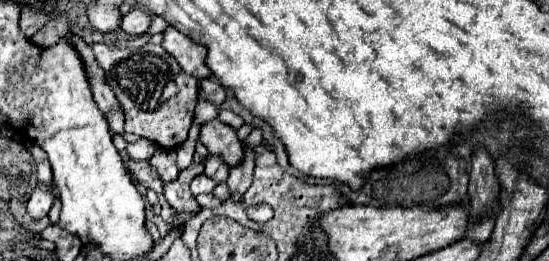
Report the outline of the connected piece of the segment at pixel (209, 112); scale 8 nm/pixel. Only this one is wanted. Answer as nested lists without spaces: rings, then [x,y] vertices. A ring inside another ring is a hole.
[[[198,96],[195,108],[195,119],[198,124],[202,126],[205,122],[214,120],[218,114],[219,109],[216,106]]]

